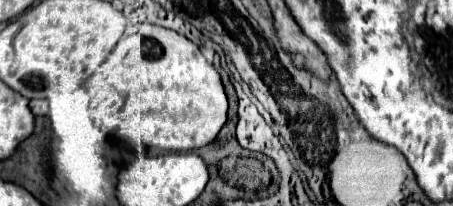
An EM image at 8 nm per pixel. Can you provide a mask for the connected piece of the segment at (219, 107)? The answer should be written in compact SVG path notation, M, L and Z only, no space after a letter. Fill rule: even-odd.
M142 24L140 34L124 36L114 46L106 62L86 80L86 90L90 96L92 120L98 126L106 128L120 140L168 152L188 152L210 144L224 126L228 112L220 74L206 62L198 46L174 30L150 24Z

